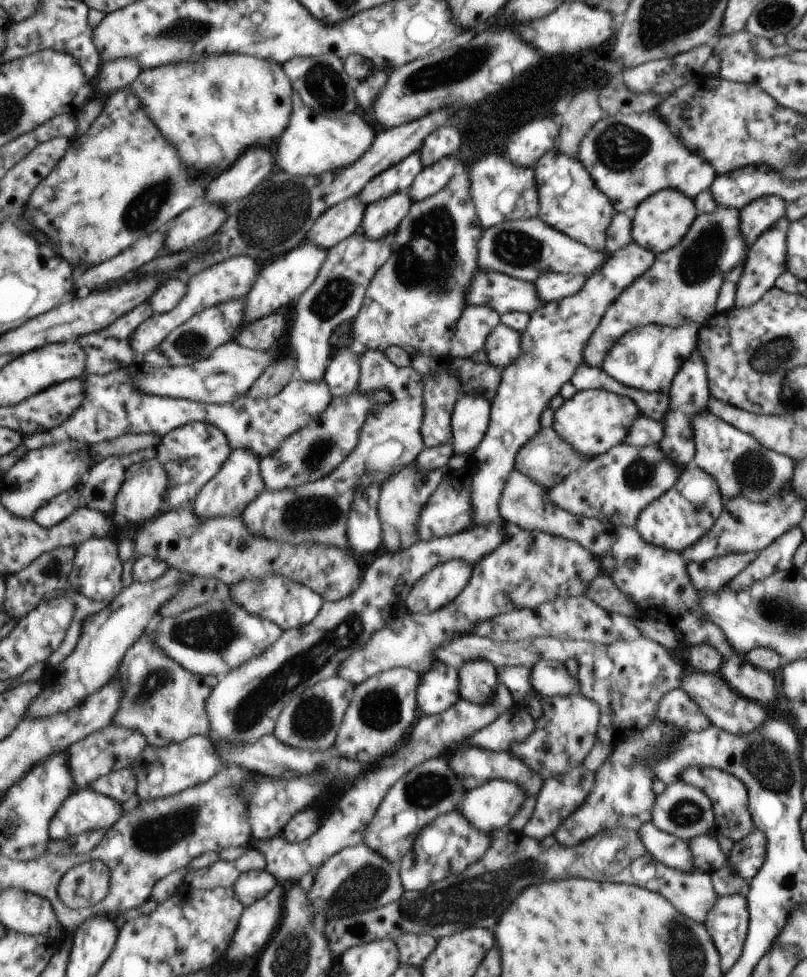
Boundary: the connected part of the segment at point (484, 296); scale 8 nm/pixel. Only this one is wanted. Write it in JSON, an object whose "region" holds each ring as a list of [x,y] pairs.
{"region":[[[480,267],[474,272],[466,299],[469,306],[485,305],[495,309],[500,316],[510,312],[530,315],[533,311],[538,311],[543,304],[547,304],[538,297],[531,281],[519,280]]]}

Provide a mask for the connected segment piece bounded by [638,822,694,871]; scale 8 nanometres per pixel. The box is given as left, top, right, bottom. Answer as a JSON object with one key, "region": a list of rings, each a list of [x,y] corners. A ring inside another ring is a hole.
{"region":[[[651,822],[639,827],[638,831],[647,852],[650,852],[655,860],[678,871],[694,870],[686,841],[655,828]]]}

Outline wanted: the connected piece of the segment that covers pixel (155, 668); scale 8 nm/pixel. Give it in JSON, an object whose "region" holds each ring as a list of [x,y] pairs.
{"region":[[[153,625],[127,652],[123,668],[123,686],[127,688],[127,700],[119,708],[113,724],[143,733],[149,745],[166,747],[185,742],[194,736],[210,736],[211,719],[207,710],[207,701],[219,679],[192,673],[176,660],[173,660],[154,641]]]}

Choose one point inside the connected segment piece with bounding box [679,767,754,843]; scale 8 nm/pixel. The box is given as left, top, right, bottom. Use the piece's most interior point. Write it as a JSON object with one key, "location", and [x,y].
{"location":[732,819]}

